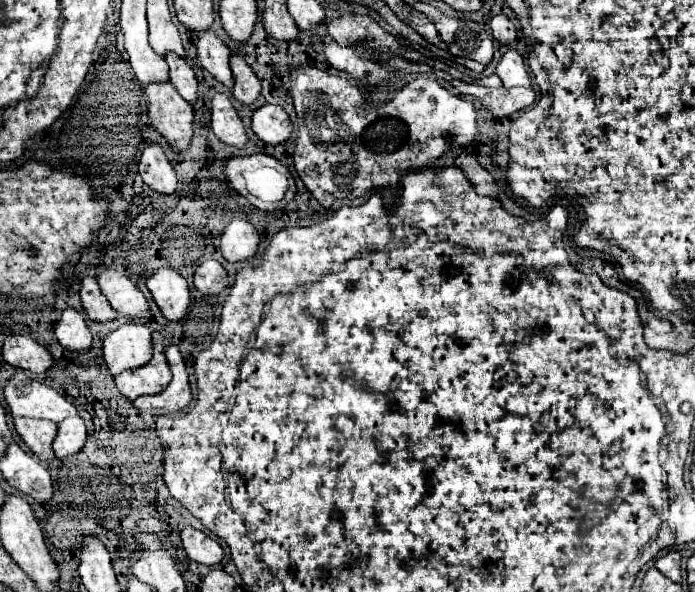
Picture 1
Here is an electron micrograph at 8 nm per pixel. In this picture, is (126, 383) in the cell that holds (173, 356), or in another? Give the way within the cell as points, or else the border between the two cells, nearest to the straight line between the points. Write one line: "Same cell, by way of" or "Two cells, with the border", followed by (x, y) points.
Two cells, with the border (133, 403), (139, 396), (157, 395), (171, 381), (172, 374), (164, 353), (167, 344)

